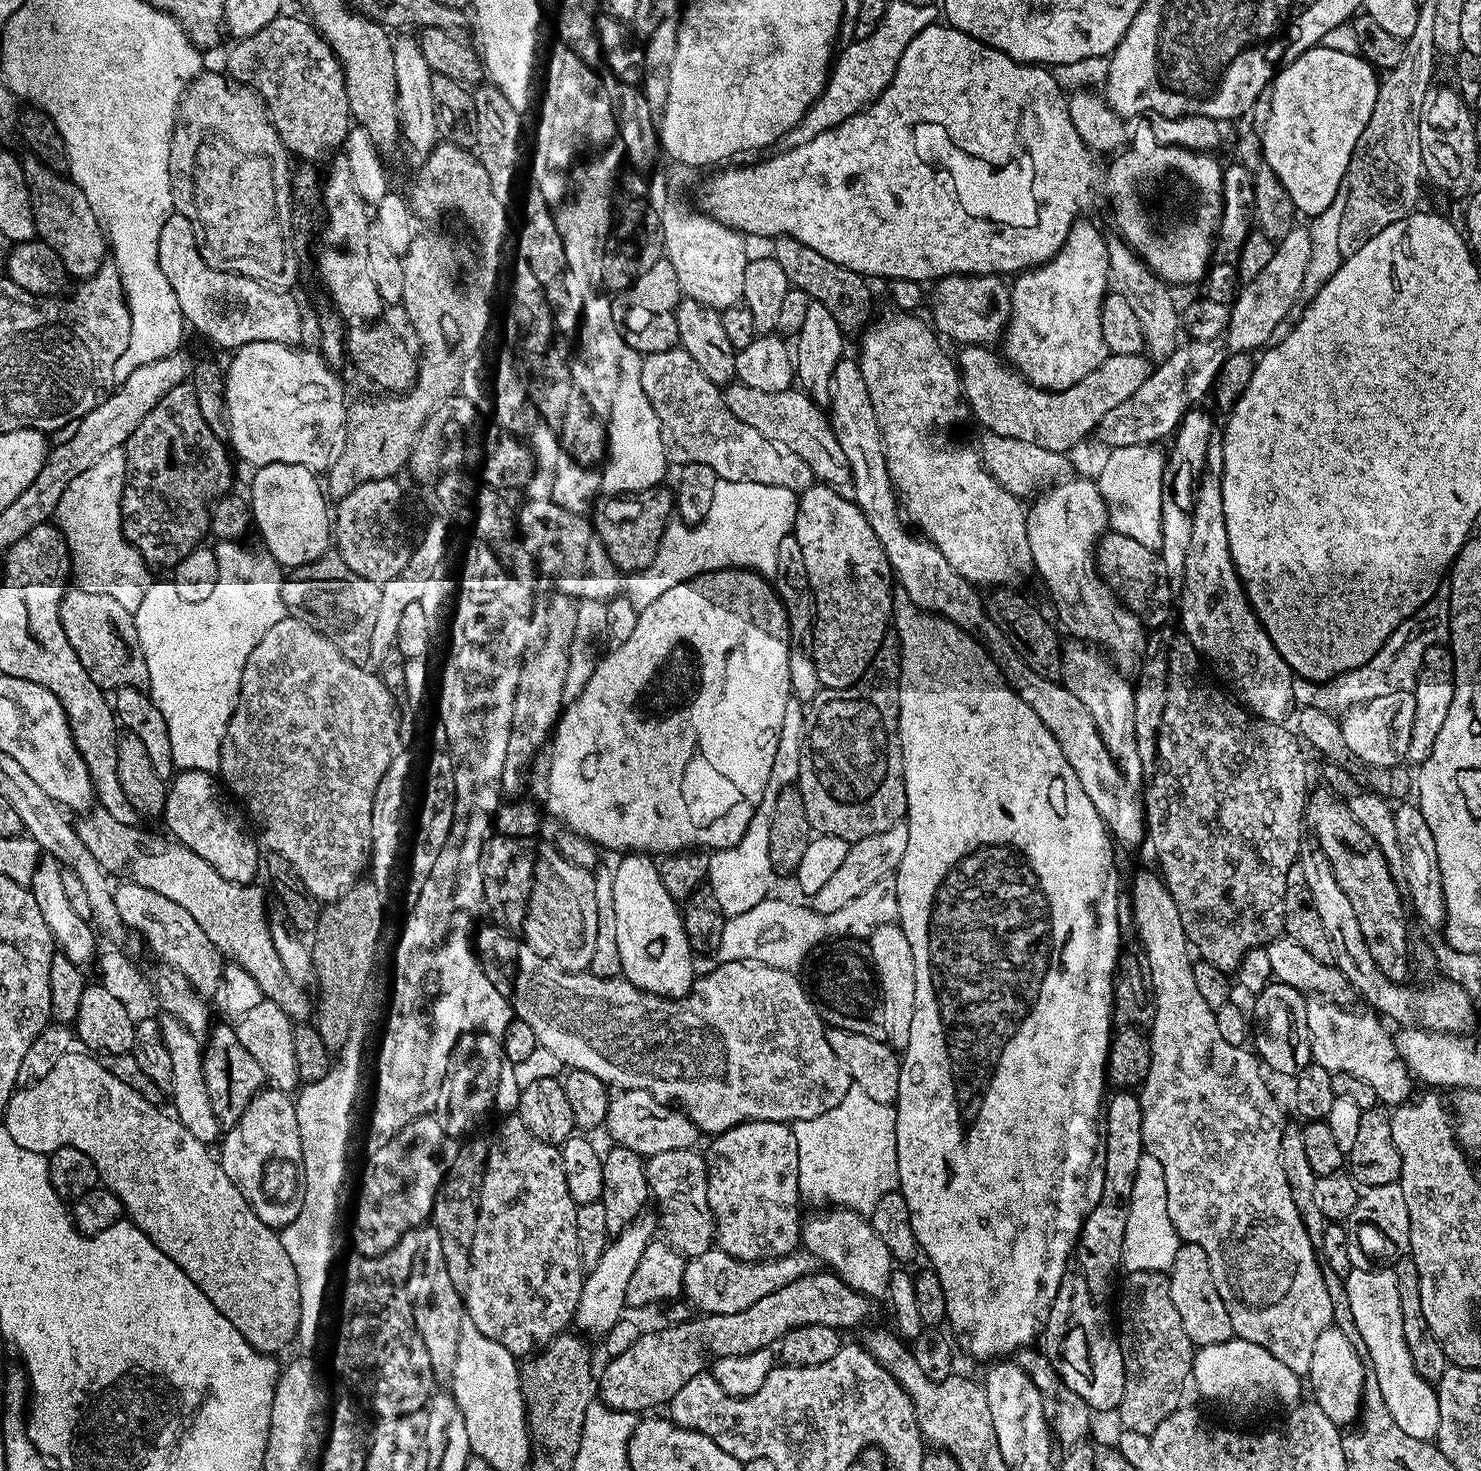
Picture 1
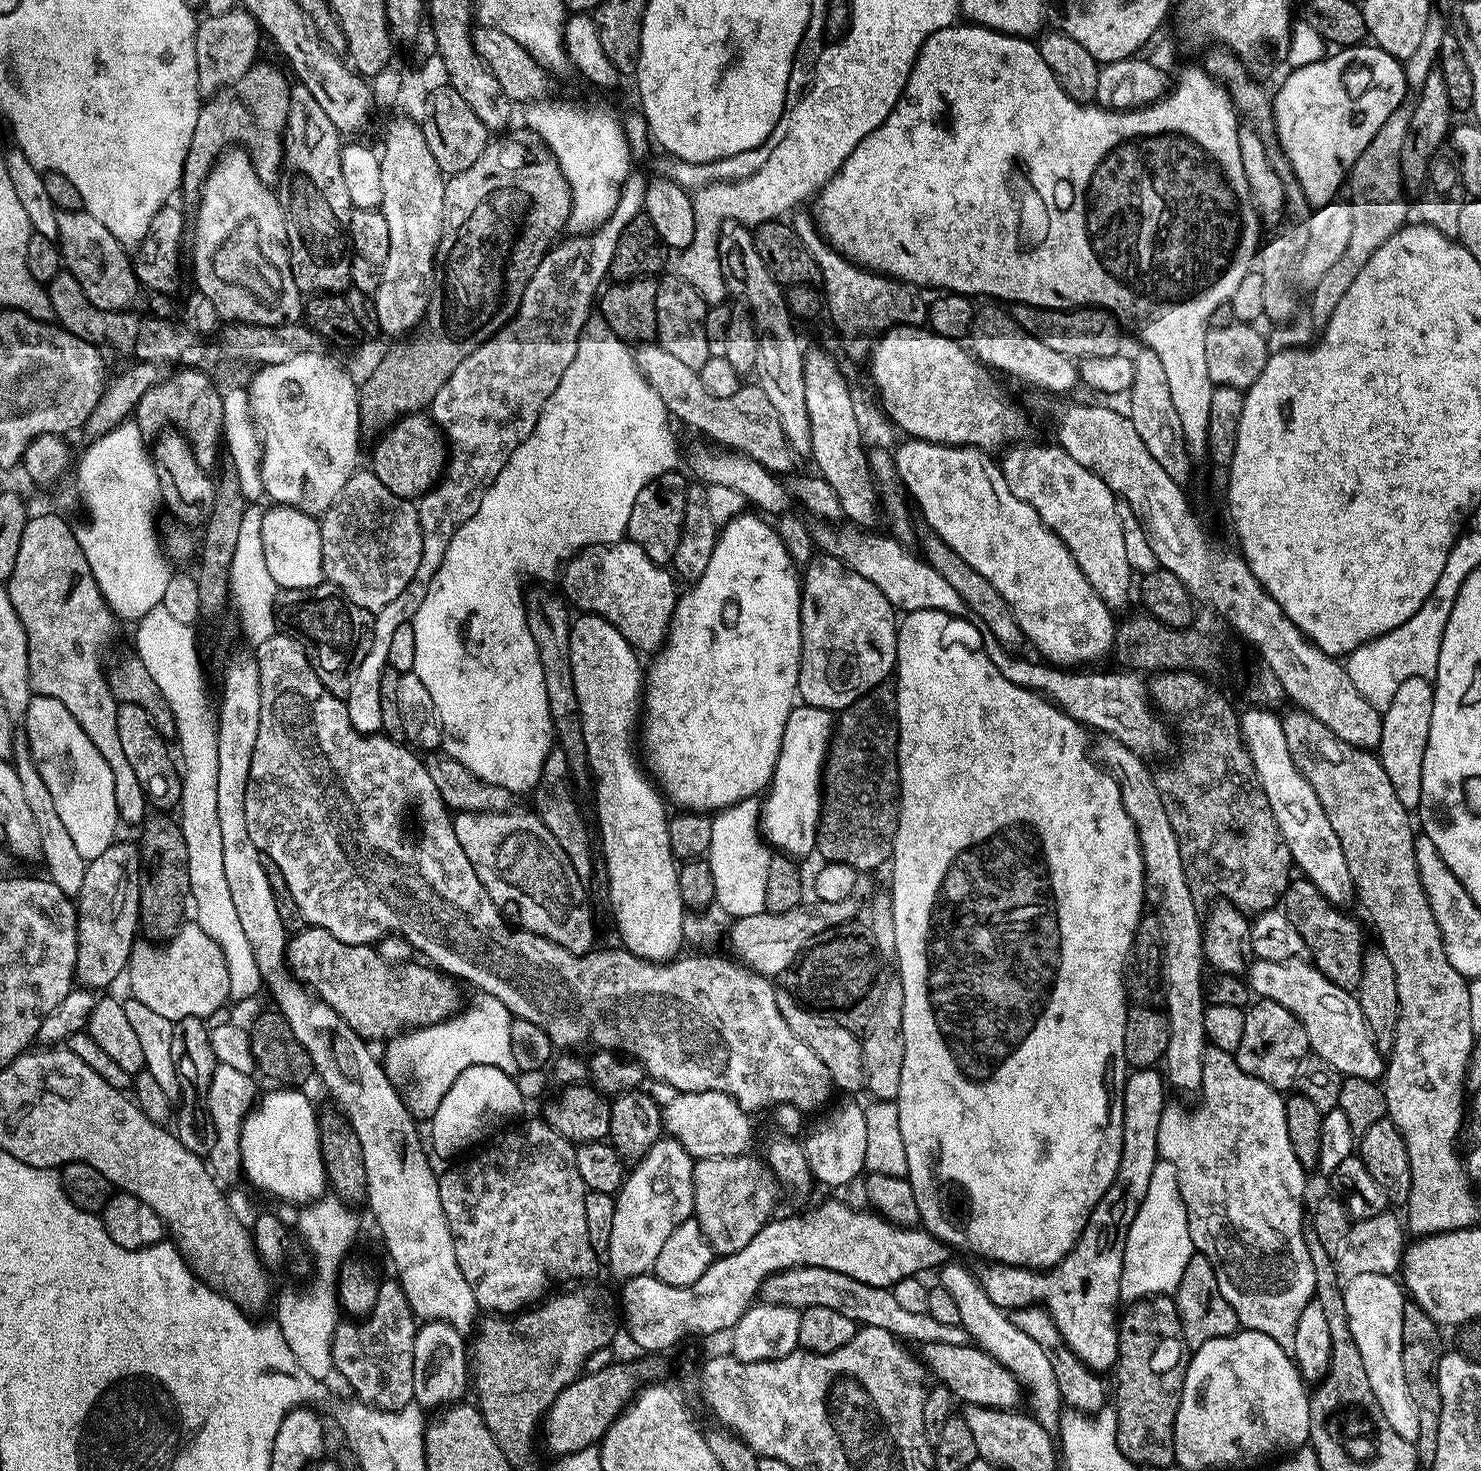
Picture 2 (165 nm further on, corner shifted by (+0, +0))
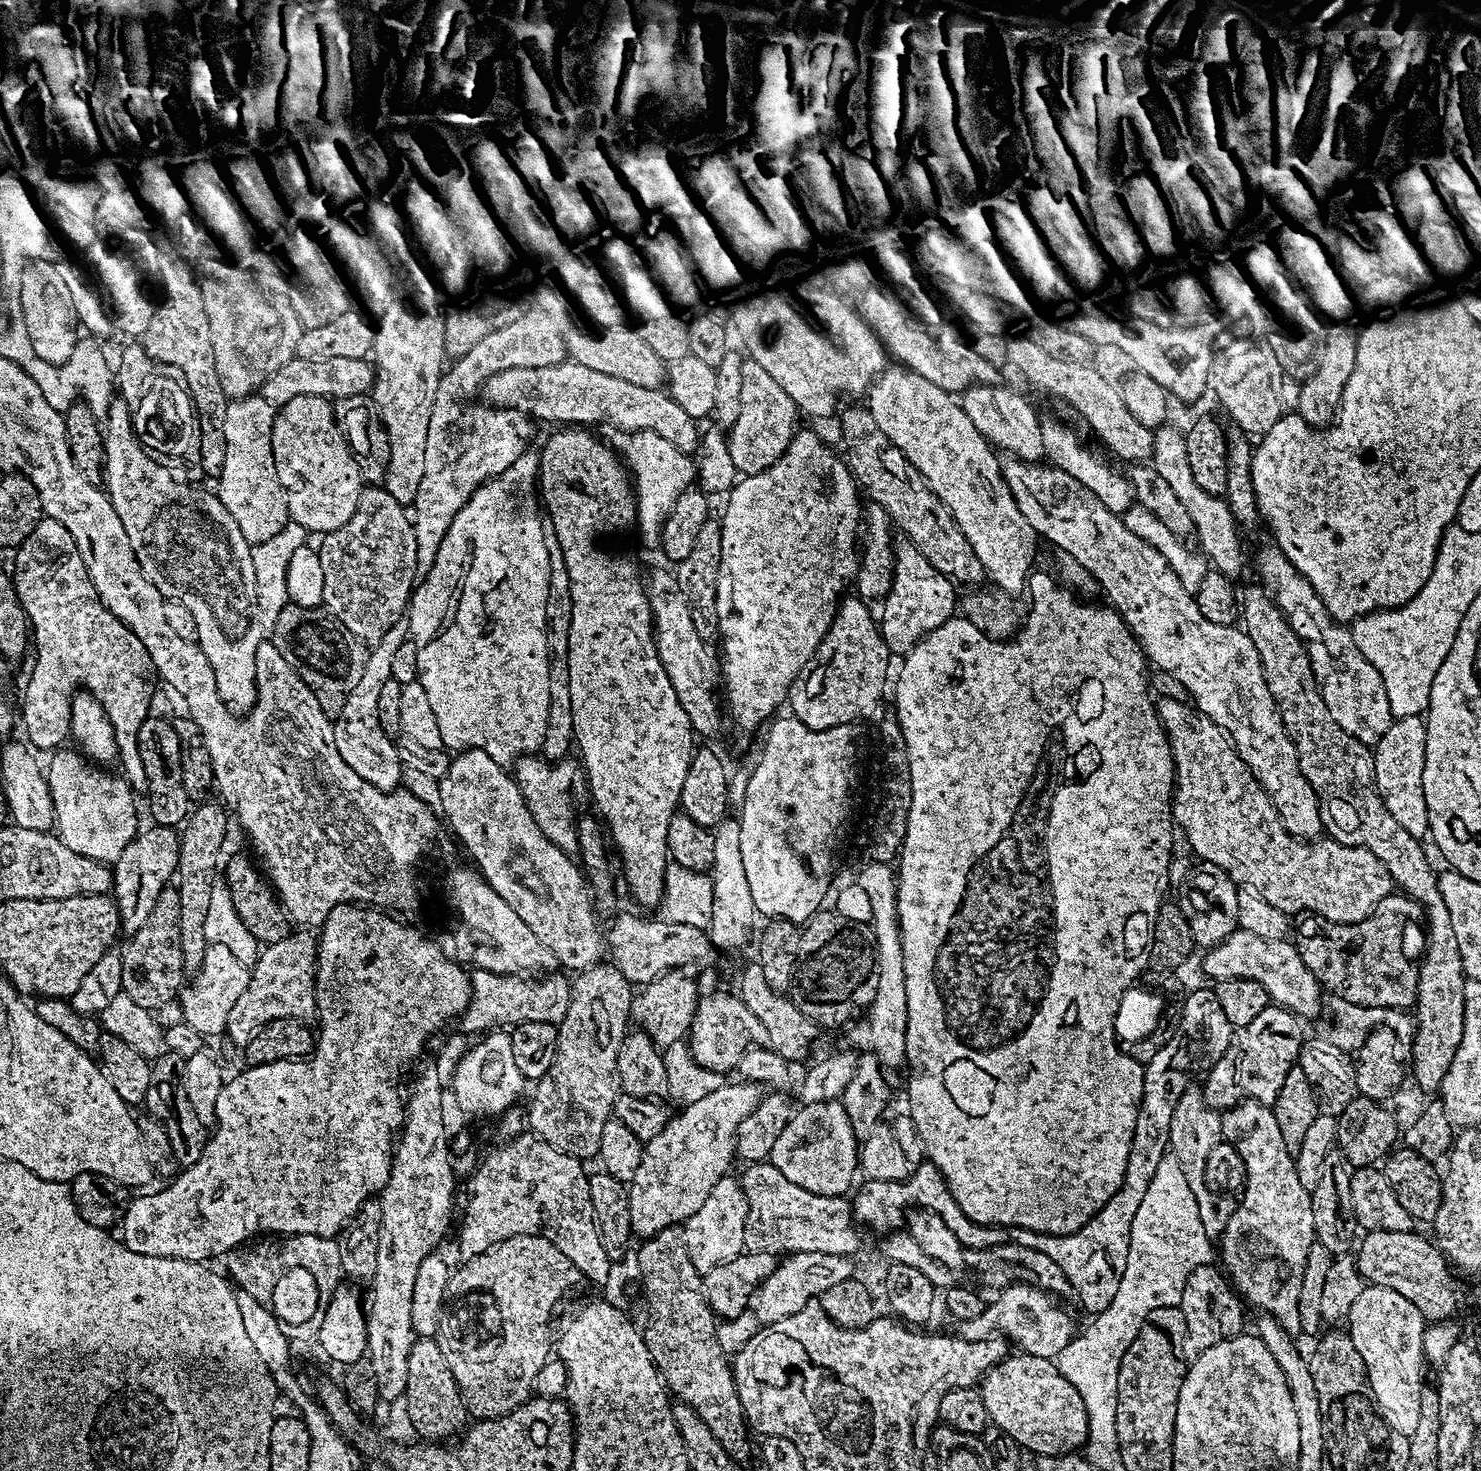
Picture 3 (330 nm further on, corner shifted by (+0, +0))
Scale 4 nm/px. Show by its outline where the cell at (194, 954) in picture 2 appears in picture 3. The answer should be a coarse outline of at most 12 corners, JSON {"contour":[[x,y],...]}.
{"contour":[[216,942],[179,993],[180,1016],[205,1038],[225,1031],[249,969]]}

